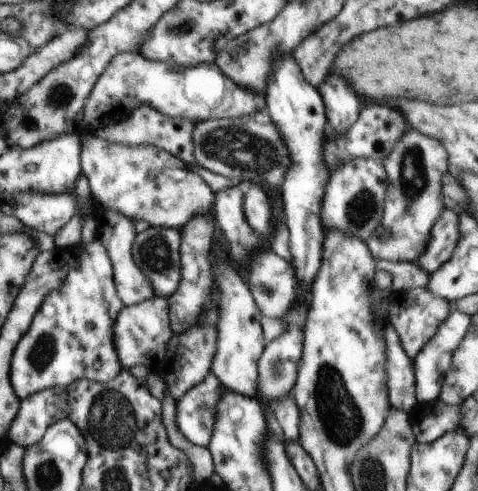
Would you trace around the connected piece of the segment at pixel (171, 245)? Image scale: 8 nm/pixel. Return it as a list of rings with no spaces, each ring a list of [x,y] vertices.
[[[150,226],[136,235],[133,252],[140,268],[151,280],[158,297],[167,298],[181,279],[179,229]]]

